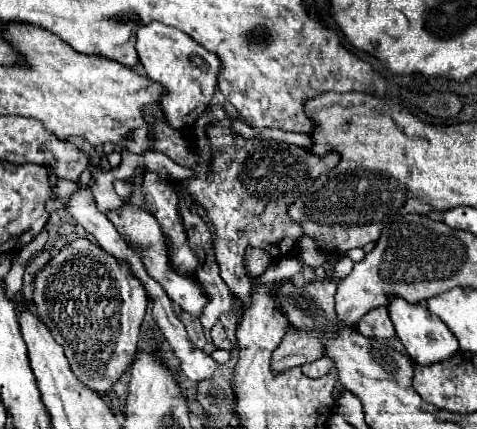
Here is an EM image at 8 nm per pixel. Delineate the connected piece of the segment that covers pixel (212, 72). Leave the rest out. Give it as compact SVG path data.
M158 21L148 23L138 29L138 41L136 51L142 67L146 69L146 75L164 85L166 95L162 97L162 113L166 115L166 121L174 129L190 127L194 121L202 115L202 111L210 105L212 95L218 87L218 69L220 61L214 53L192 41L186 33L162 25Z

